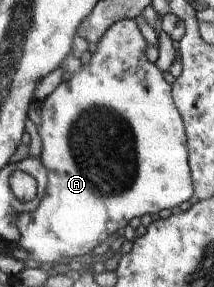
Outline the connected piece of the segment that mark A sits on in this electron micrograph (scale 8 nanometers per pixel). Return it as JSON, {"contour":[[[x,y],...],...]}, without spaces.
{"contour":[[[124,19],[113,24],[102,35],[100,42],[97,44],[98,50],[92,56],[91,62],[83,66],[78,72],[73,73],[71,80],[61,82],[56,90],[43,100],[42,124],[37,128],[43,141],[41,160],[48,171],[47,198],[42,199],[43,206],[39,206],[39,210],[34,211],[35,214],[23,213],[23,242],[18,242],[17,247],[25,250],[29,258],[41,263],[41,265],[49,264],[51,267],[63,258],[69,259],[71,256],[89,255],[104,240],[112,240],[128,225],[132,218],[146,215],[158,217],[170,213],[172,208],[179,207],[183,202],[191,200],[191,197],[194,196],[188,164],[186,133],[181,116],[172,100],[172,88],[164,80],[163,74],[156,64],[147,61],[145,55],[147,43],[135,20]]]}

